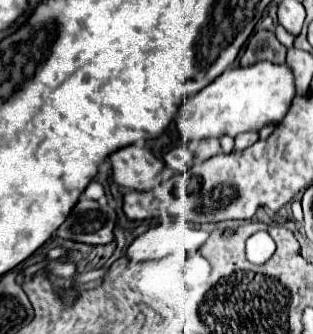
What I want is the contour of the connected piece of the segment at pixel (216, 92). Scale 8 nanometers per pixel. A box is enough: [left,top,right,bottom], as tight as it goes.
[176,61,294,143]

